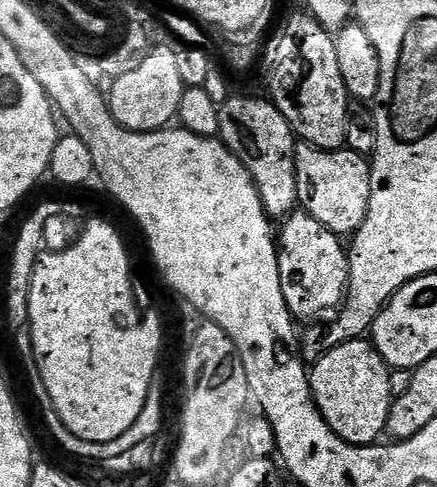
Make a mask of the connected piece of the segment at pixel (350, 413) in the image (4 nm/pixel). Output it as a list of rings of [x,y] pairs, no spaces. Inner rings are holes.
[[[369,339],[349,340],[326,352],[309,369],[310,389],[328,426],[350,444],[373,444],[386,432],[390,417],[391,369]]]

